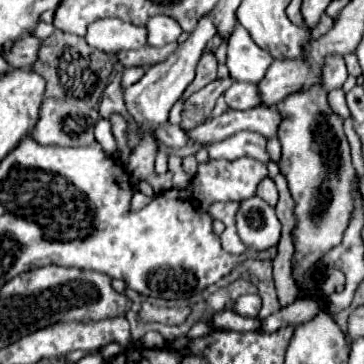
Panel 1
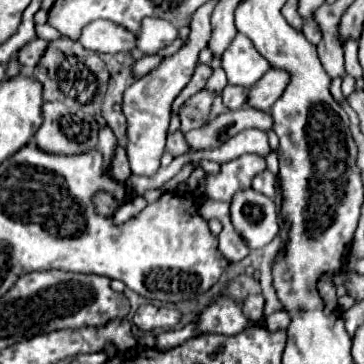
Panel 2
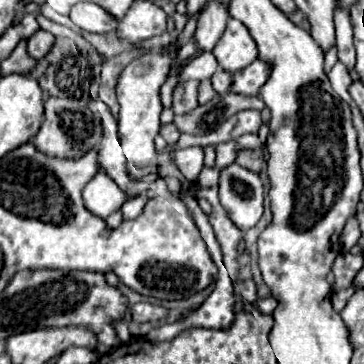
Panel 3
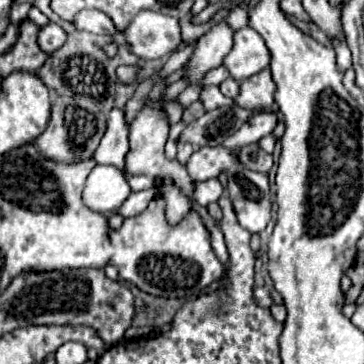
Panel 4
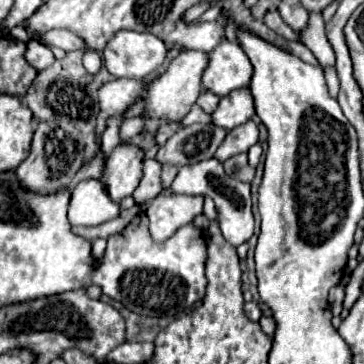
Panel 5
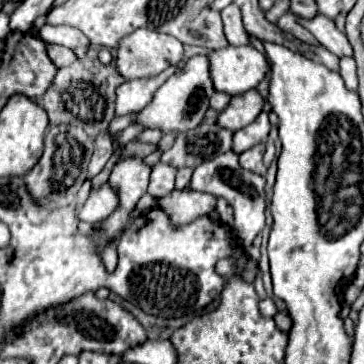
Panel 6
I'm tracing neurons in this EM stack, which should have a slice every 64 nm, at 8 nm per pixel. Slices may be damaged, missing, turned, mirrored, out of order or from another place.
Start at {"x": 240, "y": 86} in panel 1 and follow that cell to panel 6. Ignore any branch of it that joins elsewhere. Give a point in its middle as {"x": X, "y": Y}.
{"x": 220, "y": 101}

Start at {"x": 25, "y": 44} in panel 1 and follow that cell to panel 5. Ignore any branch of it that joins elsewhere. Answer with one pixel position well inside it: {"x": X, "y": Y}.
{"x": 38, "y": 56}

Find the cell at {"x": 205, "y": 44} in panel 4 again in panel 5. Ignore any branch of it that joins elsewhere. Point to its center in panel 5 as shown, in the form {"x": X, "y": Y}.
{"x": 171, "y": 97}

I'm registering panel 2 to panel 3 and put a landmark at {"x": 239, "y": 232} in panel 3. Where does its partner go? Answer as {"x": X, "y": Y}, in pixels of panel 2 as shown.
{"x": 249, "y": 249}

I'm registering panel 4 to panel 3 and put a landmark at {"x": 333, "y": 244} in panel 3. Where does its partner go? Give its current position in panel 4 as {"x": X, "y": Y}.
{"x": 344, "y": 252}

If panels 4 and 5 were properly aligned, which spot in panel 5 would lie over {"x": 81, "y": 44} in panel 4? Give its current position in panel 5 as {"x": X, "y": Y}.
{"x": 62, "y": 62}

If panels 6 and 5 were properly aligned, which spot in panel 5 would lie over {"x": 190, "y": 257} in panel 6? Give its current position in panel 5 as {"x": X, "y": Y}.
{"x": 177, "y": 260}

